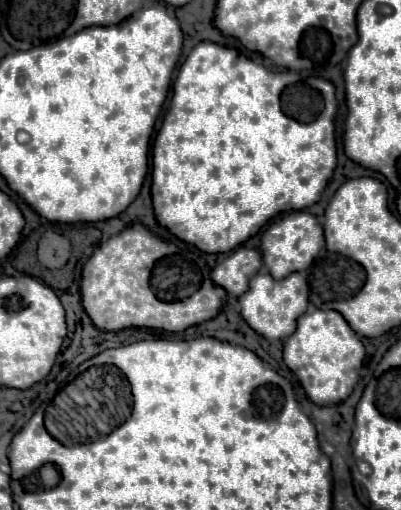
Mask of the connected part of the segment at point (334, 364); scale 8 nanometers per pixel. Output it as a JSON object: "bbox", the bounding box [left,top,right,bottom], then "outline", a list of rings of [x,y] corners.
{"bbox":[283,310,365,404],"outline":[[[315,310],[299,318],[295,334],[285,340],[283,360],[297,374],[305,394],[315,404],[345,400],[357,384],[357,368],[365,358],[365,346],[359,334],[347,324],[337,310]]]}

